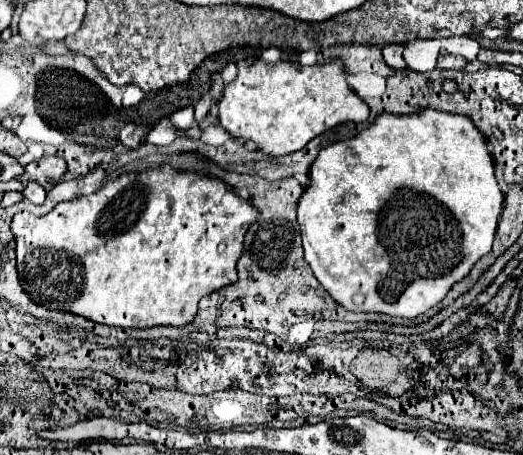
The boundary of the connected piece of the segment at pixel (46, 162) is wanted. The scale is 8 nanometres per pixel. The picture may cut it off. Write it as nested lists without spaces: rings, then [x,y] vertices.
[[[43,156],[29,166],[25,166],[25,172],[19,176],[21,182],[35,180],[39,182],[45,190],[51,190],[55,184],[59,184],[61,176],[67,172],[67,164],[63,158],[57,156]]]

